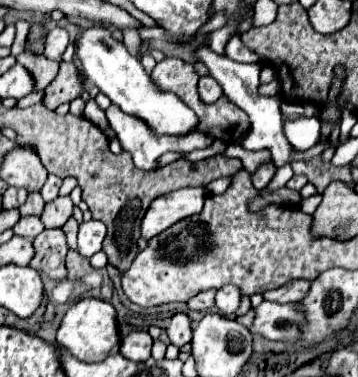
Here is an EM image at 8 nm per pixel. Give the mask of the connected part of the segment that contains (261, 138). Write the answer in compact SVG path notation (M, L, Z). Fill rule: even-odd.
M198 46L194 54L196 54L198 62L202 62L202 64L208 68L210 76L216 78L216 82L220 82L224 94L226 94L236 106L244 108L244 112L250 116L252 128L250 128L250 132L246 134L246 138L242 140L242 144L240 144L242 148L246 148L246 150L264 150L264 148L270 150L272 160L274 160L274 164L276 164L278 168L284 166L284 164L294 162L296 158L304 158L304 160L306 160L306 158L312 158L312 156L320 156L322 150L328 148L328 146L322 148L320 144L316 144L316 146L312 146L310 150L300 152L300 150L296 150L296 148L284 138L284 132L282 132L282 112L280 112L280 98L268 98L268 96L260 96L260 94L258 94L258 86L260 86L258 74L260 74L262 66L258 66L258 64L244 64L244 62L236 62L236 60L224 58L222 54L216 54L216 52L212 52L210 48L206 48L206 46Z

